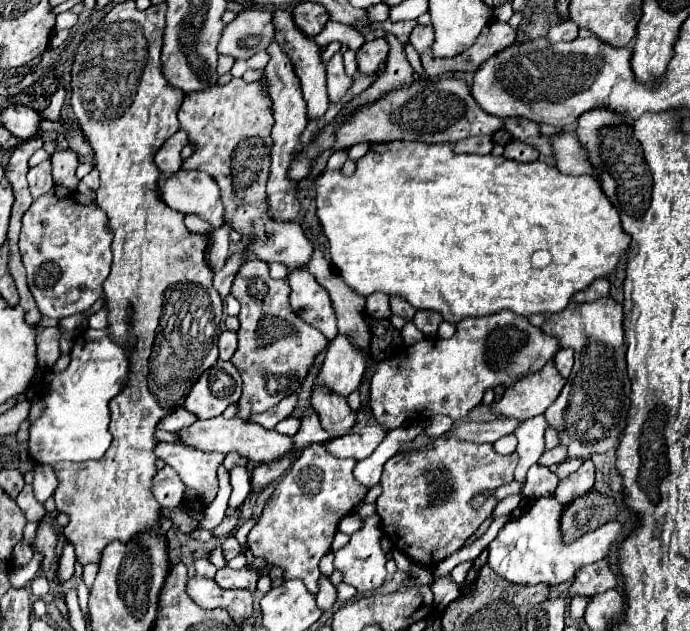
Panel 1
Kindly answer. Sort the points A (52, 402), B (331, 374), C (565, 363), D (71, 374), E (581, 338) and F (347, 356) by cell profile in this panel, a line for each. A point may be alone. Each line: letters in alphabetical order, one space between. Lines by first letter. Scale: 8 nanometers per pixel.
A D
B F
C
E

